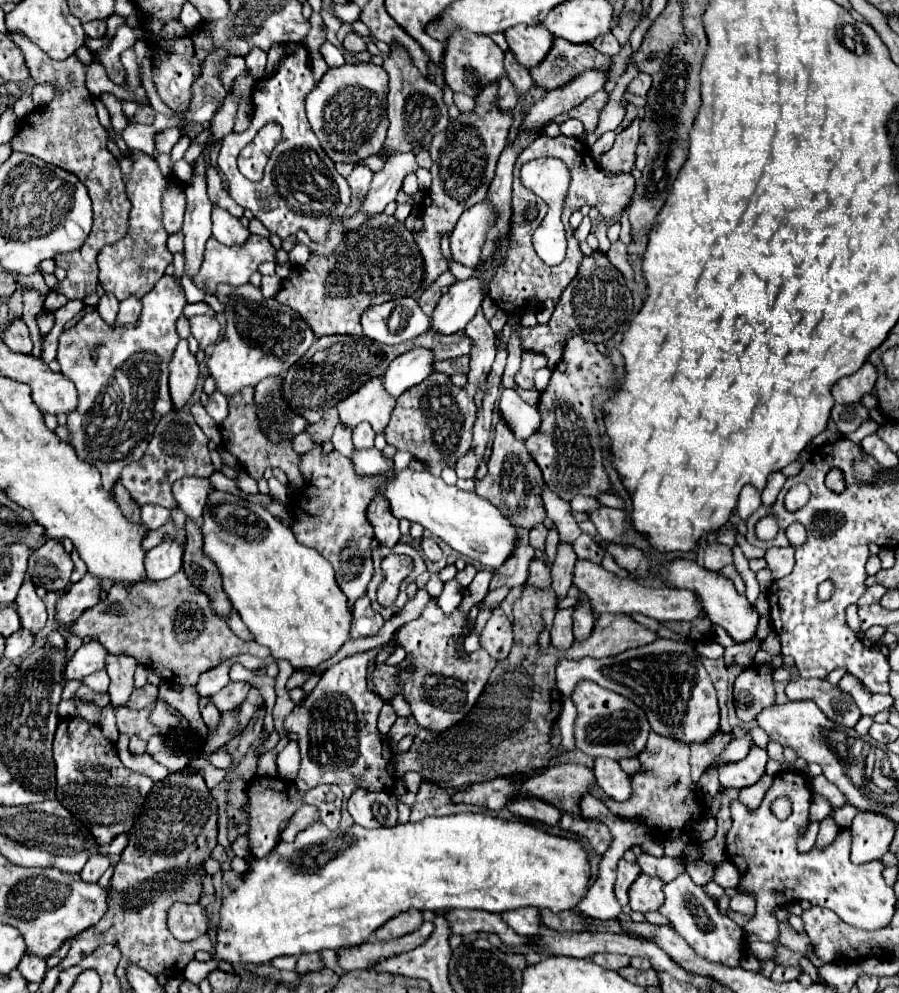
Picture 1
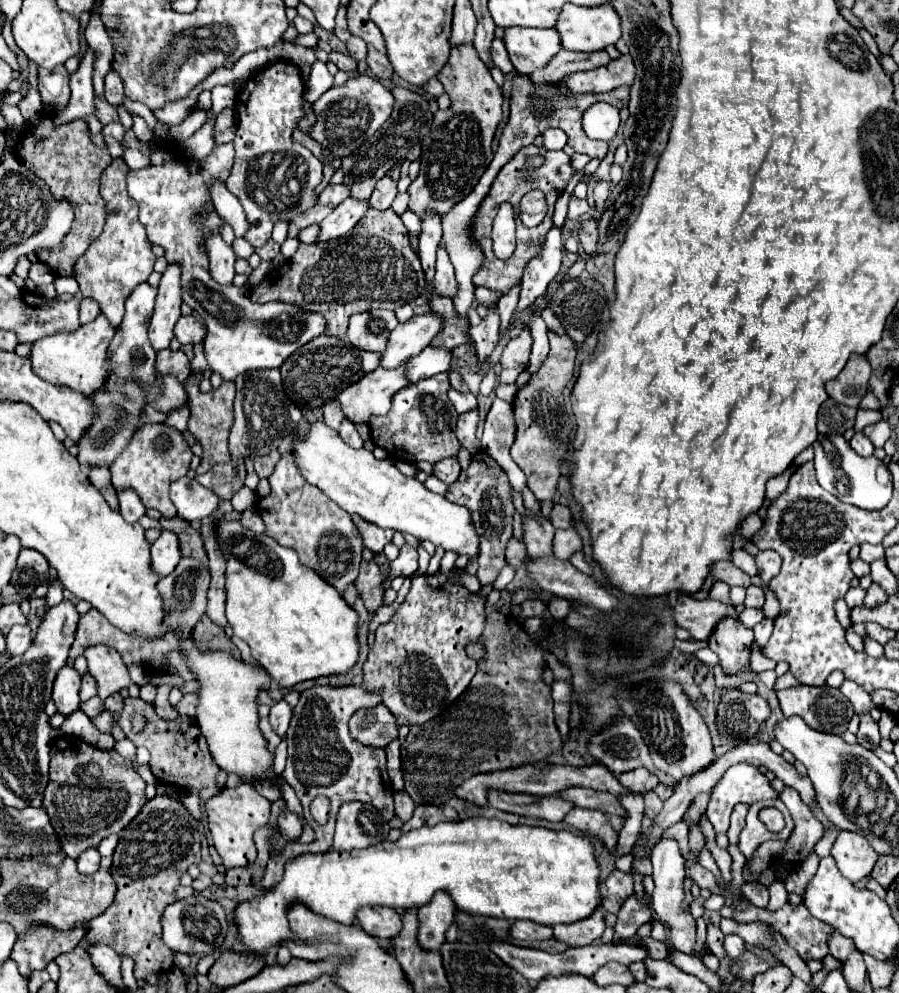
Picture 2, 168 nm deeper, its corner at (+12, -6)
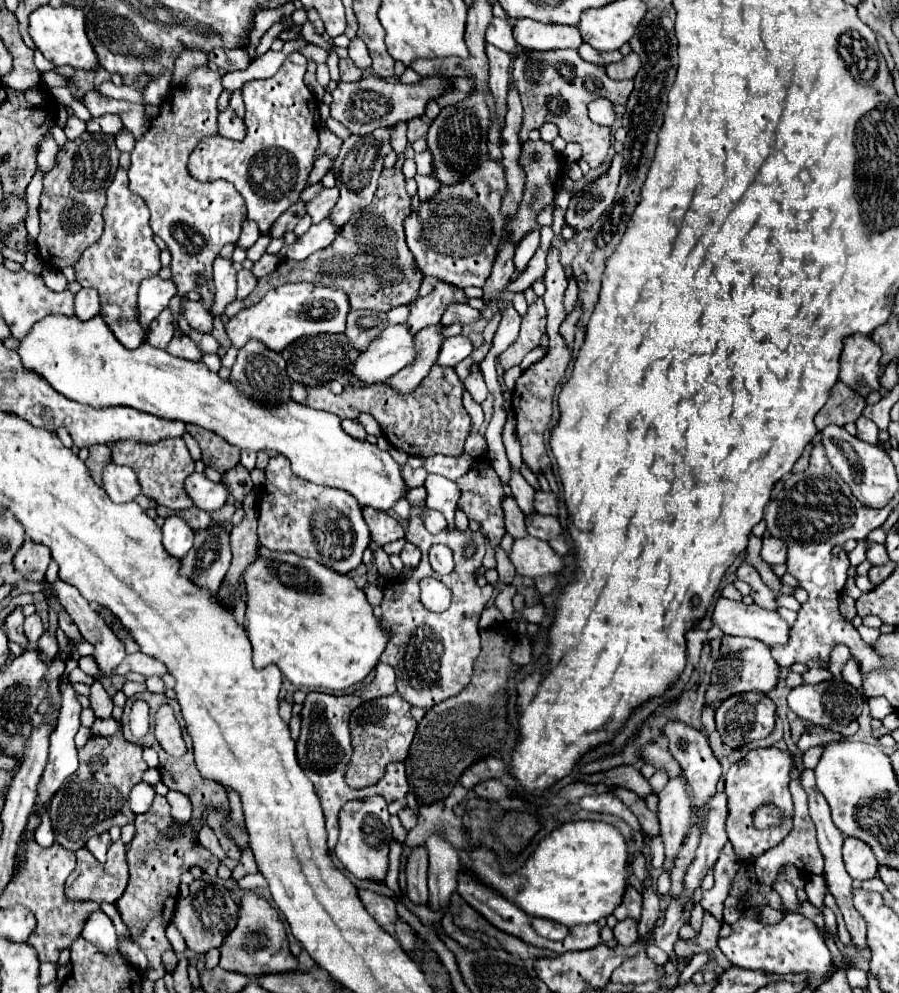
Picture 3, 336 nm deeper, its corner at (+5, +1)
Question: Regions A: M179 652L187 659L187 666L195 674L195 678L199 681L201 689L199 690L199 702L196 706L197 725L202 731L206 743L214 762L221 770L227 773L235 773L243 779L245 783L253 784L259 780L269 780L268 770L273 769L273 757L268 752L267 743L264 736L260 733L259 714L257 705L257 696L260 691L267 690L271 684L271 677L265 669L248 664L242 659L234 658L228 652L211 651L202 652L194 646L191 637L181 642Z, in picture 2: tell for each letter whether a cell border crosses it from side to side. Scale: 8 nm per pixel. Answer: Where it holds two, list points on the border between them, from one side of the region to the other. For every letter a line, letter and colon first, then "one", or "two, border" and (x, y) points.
A: one

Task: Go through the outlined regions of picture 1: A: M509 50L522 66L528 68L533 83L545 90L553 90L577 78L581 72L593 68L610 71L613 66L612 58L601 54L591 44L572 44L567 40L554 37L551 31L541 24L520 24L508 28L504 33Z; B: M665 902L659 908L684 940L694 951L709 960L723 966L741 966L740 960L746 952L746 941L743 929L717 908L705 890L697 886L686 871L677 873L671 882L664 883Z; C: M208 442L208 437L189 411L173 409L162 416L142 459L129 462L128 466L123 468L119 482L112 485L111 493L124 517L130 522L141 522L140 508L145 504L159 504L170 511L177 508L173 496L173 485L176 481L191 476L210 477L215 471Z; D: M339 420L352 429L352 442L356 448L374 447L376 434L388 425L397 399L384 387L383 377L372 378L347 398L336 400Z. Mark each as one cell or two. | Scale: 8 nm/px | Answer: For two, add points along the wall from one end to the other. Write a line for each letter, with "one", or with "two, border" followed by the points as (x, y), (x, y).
A: two, border (555, 37), (546, 56), (539, 64), (529, 69)
B: one
C: two, border (119, 482), (129, 494), (140, 507)
D: two, border (352, 430), (360, 421), (364, 420), (371, 425), (375, 434)

